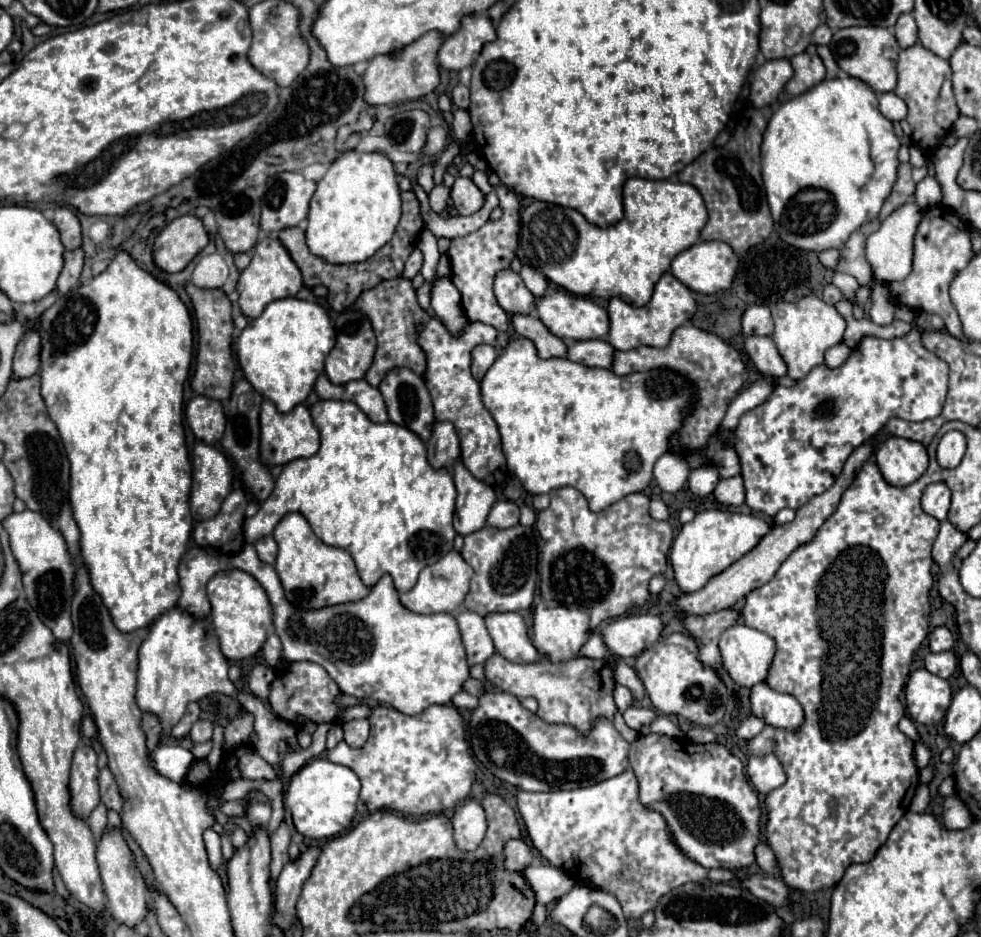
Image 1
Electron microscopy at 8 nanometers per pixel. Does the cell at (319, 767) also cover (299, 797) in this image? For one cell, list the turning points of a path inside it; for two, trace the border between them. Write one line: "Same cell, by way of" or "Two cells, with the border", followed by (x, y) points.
Same cell, by way of (303, 780)

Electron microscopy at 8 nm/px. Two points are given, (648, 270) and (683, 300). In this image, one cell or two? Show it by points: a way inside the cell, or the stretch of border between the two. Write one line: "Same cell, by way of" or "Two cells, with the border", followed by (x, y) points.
Two cells, with the border (610, 301), (612, 298), (621, 298), (624, 302), (636, 305), (637, 307), (646, 306), (652, 299), (656, 282), (670, 270)

